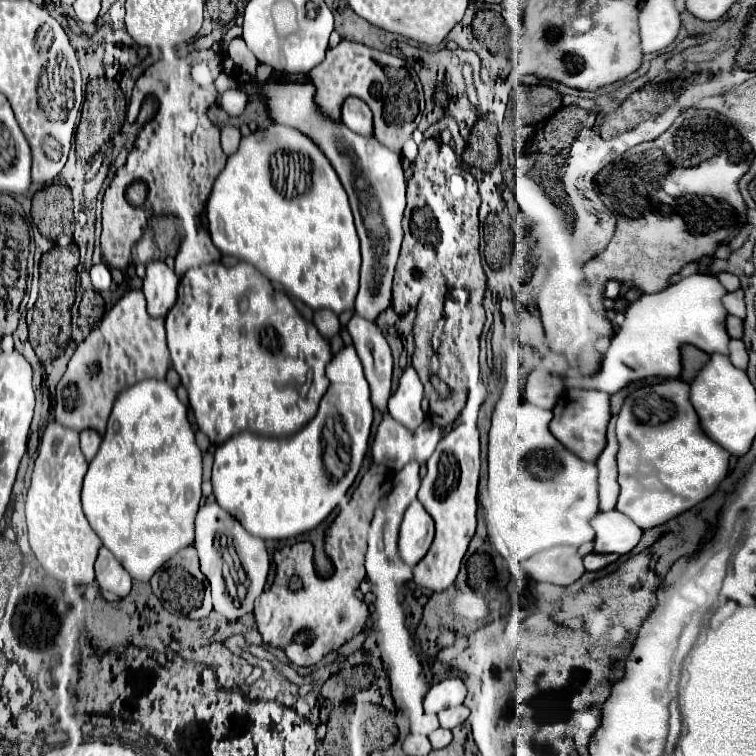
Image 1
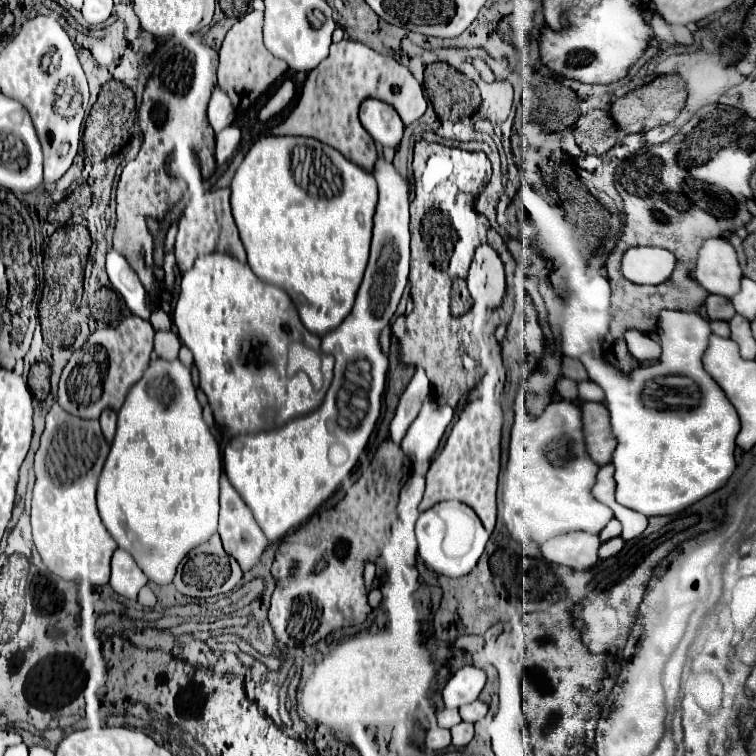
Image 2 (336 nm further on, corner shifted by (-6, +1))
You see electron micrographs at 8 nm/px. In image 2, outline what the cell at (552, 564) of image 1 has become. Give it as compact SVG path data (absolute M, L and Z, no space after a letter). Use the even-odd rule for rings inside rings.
M572 531L566 535L556 535L542 545L542 555L550 563L568 565L572 569L588 569L598 561L598 535L584 531Z

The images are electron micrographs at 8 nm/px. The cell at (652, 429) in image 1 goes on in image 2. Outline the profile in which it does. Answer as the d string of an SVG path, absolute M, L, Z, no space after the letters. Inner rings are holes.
M662 311L660 313L660 321L658 321L658 335L662 339L662 357L658 359L658 363L654 365L648 365L648 367L636 367L632 369L630 373L622 373L620 369L616 369L612 363L604 361L604 359L598 359L598 357L592 357L590 353L584 353L580 357L580 361L584 363L586 371L588 371L588 377L598 383L604 393L606 393L606 407L610 411L610 423L612 423L612 435L616 439L616 449L614 449L614 467L616 467L616 473L614 473L614 479L618 483L618 489L616 489L616 501L628 509L634 509L634 511L640 511L644 513L646 517L654 517L654 515L674 515L674 513L680 513L684 511L686 507L694 505L696 501L704 499L706 495L718 491L728 479L730 475L734 473L736 469L736 461L734 461L734 441L736 441L736 435L740 431L740 421L738 421L738 413L734 411L734 407L730 407L730 401L726 399L724 391L718 387L718 383L714 383L714 379L710 379L710 375L704 371L704 365L702 365L702 355L708 347L708 337L710 337L710 321L704 319L700 313L692 313L692 311ZM664 371L672 371L672 375L666 375L666 377L674 377L674 379L668 379L668 381L656 381L656 377L664 377Z

